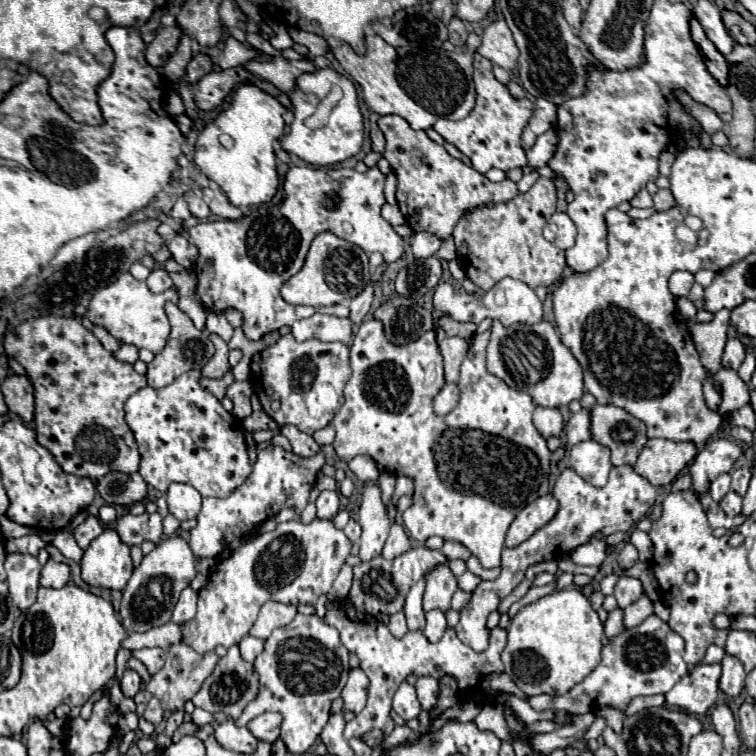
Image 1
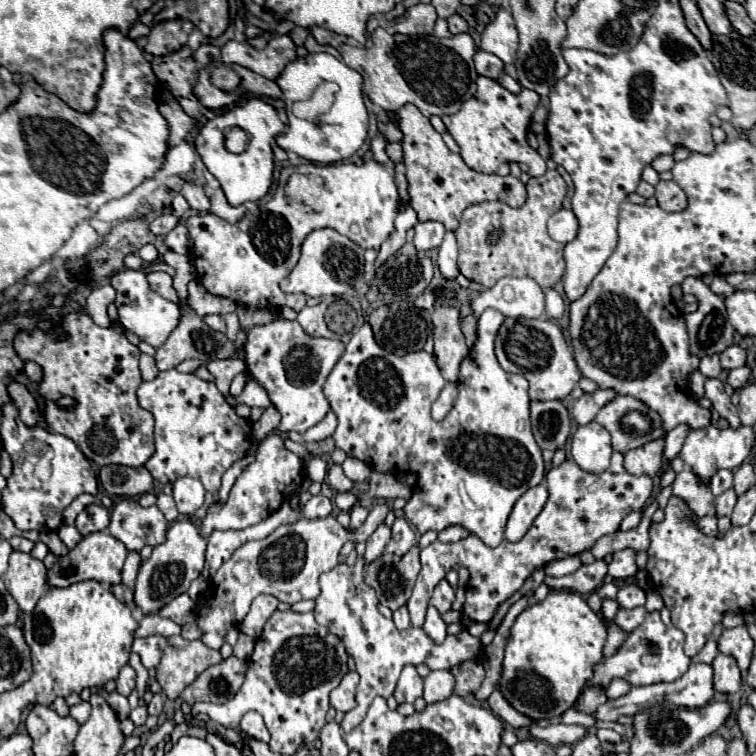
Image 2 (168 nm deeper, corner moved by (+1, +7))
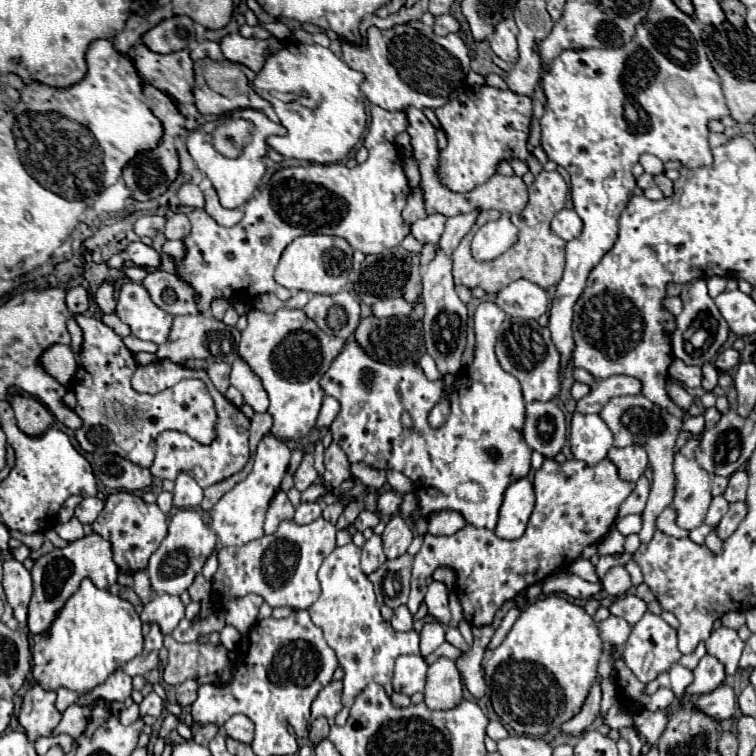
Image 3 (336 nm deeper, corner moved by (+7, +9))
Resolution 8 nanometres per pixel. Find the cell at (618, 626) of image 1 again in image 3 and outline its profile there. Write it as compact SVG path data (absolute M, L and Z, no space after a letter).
M597 679L595 685L591 687L591 691L589 691L589 695L587 695L581 711L573 719L569 719L569 723L563 723L561 731L569 733L573 737L579 737L597 719L597 715L599 715L599 703L601 703L601 687L599 687L599 679Z

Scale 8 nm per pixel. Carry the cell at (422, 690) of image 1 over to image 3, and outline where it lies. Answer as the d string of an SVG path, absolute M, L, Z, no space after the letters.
M439 657L427 671L425 703L429 709L453 709L463 701L463 681L455 661Z

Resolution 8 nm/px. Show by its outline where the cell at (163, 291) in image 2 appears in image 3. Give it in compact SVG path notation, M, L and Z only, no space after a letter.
M153 269L143 279L143 287L151 295L151 301L169 315L195 315L197 305L193 299L193 289L177 275Z

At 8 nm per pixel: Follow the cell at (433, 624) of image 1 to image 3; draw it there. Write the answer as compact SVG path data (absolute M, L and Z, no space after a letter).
M427 623L421 629L421 655L431 655L441 643L445 643L445 627L441 623Z

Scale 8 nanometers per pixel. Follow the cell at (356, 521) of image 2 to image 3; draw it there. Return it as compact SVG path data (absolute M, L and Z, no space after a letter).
M361 511L359 517L355 519L355 529L357 531L365 531L367 527L375 527L379 523L379 515L377 513L371 513L371 511Z

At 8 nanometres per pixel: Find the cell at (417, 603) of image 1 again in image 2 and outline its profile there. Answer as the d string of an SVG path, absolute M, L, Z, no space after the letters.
M617 451L611 457L609 469L601 475L585 473L575 461L565 461L559 467L553 467L545 479L549 487L549 499L521 541L511 543L503 539L499 547L491 549L475 535L469 535L457 543L433 541L429 547L421 549L423 567L413 587L413 595L407 601L413 627L423 625L431 591L435 583L439 583L449 569L453 569L453 565L465 565L471 571L463 615L471 621L491 621L499 603L519 591L523 581L537 567L545 567L553 559L579 555L581 551L591 549L599 537L615 533L631 511L641 511L647 499L653 495L653 479L649 475L627 473L623 467L623 455Z

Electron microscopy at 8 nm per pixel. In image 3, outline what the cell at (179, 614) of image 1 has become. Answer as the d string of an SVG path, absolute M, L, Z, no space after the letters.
M155 595L141 611L143 623L157 623L163 635L169 635L185 617L185 607L177 595Z

